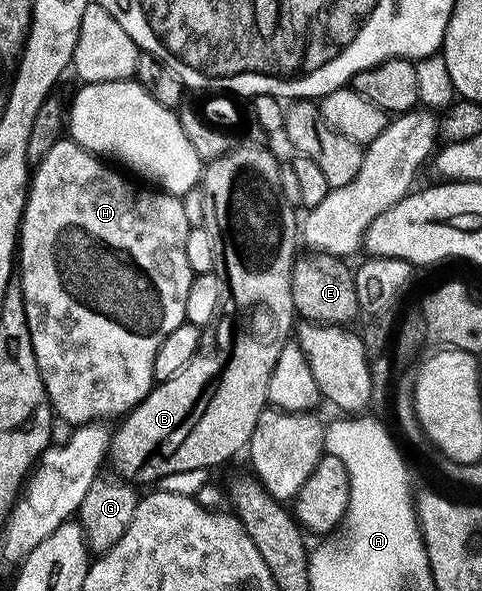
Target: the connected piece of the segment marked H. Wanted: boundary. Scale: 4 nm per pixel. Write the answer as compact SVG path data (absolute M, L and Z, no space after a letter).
M70 137L60 138L34 167L27 192L27 207L23 213L23 222L19 225L17 281L21 284L25 300L25 320L29 320L29 336L33 336L33 356L37 356L37 368L41 368L41 380L45 380L45 392L49 392L51 409L62 421L64 418L70 424L86 424L115 417L118 419L134 409L156 385L153 364L157 348L165 344L165 336L169 336L173 328L187 321L185 299L189 296L189 284L193 275L189 256L185 256L185 240L191 226L185 218L183 199L174 194L166 194L158 188L142 190L130 182L132 179L126 173L123 175L118 172L123 173L104 161L100 155L71 141Z

